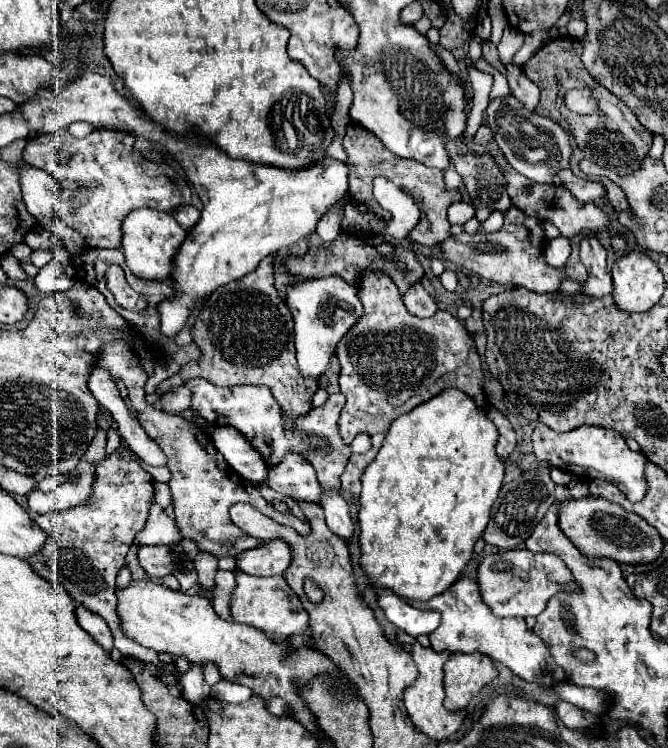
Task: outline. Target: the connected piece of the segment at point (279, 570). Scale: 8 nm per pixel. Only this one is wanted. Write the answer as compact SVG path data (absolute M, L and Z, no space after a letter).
M269 539L237 555L237 569L249 575L283 575L291 563L291 547L283 539Z

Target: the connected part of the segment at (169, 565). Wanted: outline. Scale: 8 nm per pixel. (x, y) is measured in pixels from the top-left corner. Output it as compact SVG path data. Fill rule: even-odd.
M143 545L139 549L139 563L145 569L145 573L149 577L165 577L169 573L173 573L173 565L175 565L175 553L177 547L175 545Z

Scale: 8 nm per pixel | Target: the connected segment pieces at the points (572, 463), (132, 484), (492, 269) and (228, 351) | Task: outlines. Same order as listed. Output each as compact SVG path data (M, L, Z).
M537 423L533 429L533 449L539 461L549 463L551 467L559 467L563 471L569 471L573 475L587 476L590 478L603 479L613 483L623 491L623 495L629 501L641 501L645 495L645 481L643 481L643 465L647 457L643 453L635 453L629 449L625 439L605 427L595 427L595 425L583 425L567 433L557 433L545 423Z
M117 453L99 461L97 465L99 469L93 481L93 501L69 511L37 515L35 523L47 533L47 541L37 555L27 557L25 561L39 577L61 585L77 603L83 603L87 609L99 613L109 623L115 637L115 647L121 653L131 655L143 663L151 663L159 667L163 675L177 681L177 665L161 661L155 649L131 643L131 639L119 631L119 619L115 615L115 577L125 563L125 555L135 535L145 527L153 497L153 479L137 463L119 459Z
M511 207L509 211L505 211L505 223L493 235L461 233L461 235L449 237L441 243L445 259L449 259L453 265L457 265L461 269L473 271L495 283L525 287L535 293L551 293L551 291L559 289L559 285L567 279L567 273L565 273L565 269L547 265L543 247L545 247L543 223L535 217L527 217L517 207Z
M269 255L253 273L247 273L245 277L231 281L219 291L215 291L203 305L201 313L195 319L195 325L191 327L193 343L201 349L201 357L197 361L185 363L181 371L161 383L156 392L165 393L183 385L189 379L201 377L213 385L219 387L231 387L231 385L265 385L271 389L273 397L277 399L279 407L283 409L283 419L287 423L295 423L295 419L307 415L311 409L313 393L317 391L317 383L307 383L299 375L297 359L295 359L295 341L293 341L293 317L287 307L287 303L281 299L279 291L275 289L275 277L273 277L273 255Z

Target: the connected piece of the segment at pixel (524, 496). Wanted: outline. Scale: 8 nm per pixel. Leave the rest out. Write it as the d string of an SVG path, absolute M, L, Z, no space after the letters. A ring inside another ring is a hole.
M541 465L537 469L523 471L515 481L503 483L497 501L491 507L491 519L483 533L483 539L489 545L495 545L503 551L521 549L525 541L531 537L531 531L543 519L547 509L555 503L555 483L551 481L551 467Z

